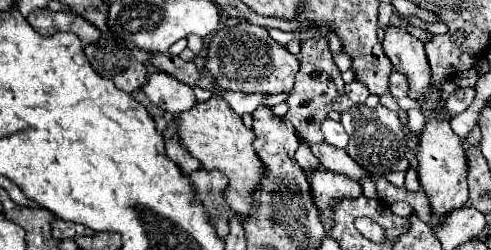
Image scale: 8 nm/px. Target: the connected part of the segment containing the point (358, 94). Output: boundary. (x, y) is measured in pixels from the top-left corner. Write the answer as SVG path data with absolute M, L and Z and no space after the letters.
M357 81L345 85L345 93L347 93L347 97L349 97L353 103L365 103L367 97L369 97L369 91L367 91L361 83L357 83Z

